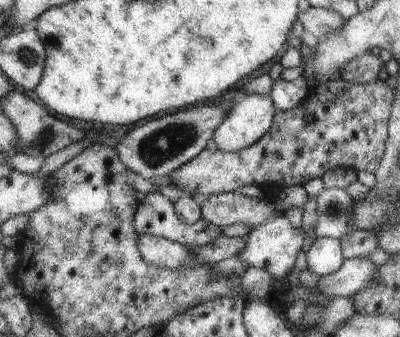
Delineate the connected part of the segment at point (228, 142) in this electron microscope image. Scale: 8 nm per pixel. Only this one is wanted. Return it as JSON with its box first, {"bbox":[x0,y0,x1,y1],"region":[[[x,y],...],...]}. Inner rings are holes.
{"bbox":[214,95,278,152],"region":[[[239,95],[226,114],[228,118],[224,118],[214,133],[214,142],[218,149],[226,152],[244,151],[269,131],[278,111],[270,95]]]}

